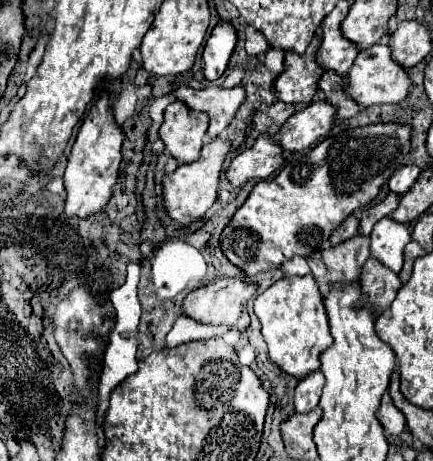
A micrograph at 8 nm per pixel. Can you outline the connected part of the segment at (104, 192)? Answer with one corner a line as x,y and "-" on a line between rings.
101,94
95,106
89,110
83,120
75,144
71,148
67,168
65,168
65,214
71,218
87,218
99,212
111,198
111,188
117,182
119,164
121,164
121,142
123,132
115,124
115,118
109,110
109,96

